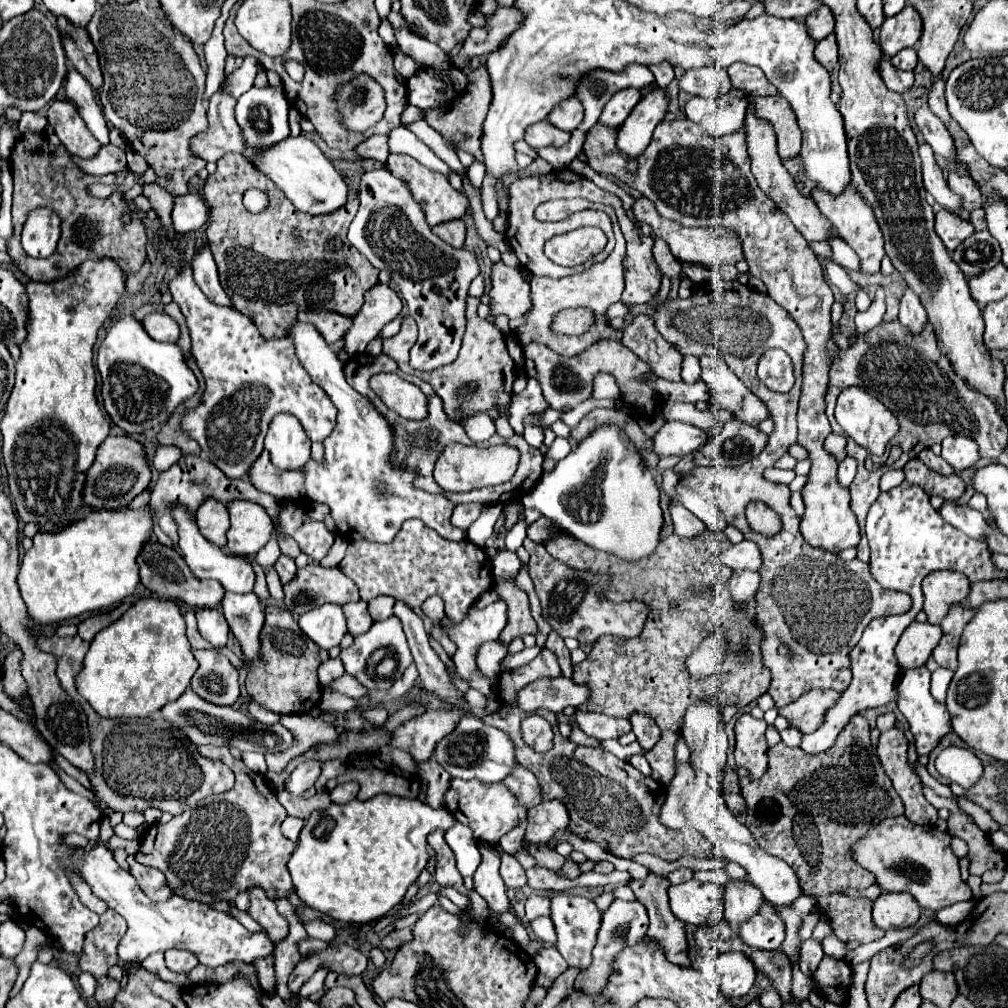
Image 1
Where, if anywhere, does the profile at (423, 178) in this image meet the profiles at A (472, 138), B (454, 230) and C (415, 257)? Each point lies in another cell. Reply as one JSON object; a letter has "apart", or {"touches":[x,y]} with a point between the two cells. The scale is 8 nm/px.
{"A":"apart","B":{"touches":[446,222]},"C":{"touches":[411,194]}}

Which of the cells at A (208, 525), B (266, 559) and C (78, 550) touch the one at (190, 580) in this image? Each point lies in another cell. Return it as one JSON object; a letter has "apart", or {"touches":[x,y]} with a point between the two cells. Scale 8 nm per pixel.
{"A":"apart","B":"apart","C":{"touches":[138,556]}}

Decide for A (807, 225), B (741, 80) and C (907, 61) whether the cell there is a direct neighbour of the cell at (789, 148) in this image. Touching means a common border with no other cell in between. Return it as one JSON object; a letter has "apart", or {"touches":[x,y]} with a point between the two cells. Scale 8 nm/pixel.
{"A":{"touches":[770,125]},"B":{"touches":[766,95]},"C":"apart"}

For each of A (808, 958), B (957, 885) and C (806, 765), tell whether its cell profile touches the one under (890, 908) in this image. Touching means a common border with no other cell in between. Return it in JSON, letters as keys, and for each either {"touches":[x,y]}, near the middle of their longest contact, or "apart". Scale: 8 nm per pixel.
{"A":"apart","B":{"touches":[908,893]},"C":{"touches":[873,921]}}

